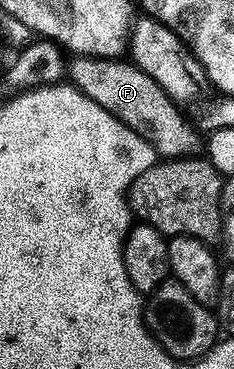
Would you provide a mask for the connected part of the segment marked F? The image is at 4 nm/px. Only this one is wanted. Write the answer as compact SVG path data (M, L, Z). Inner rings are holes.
M75 56L67 64L67 78L71 86L91 97L106 112L112 113L122 124L144 137L161 158L191 158L202 147L202 139L195 126L180 113L174 100L131 60Z

